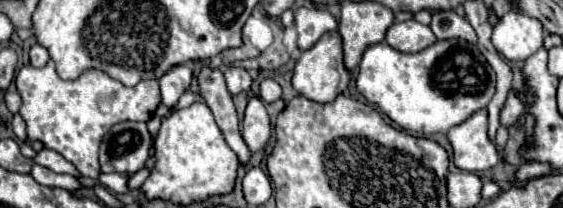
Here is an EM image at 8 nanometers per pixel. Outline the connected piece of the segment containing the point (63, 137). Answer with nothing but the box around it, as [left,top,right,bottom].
[16,61,160,179]

